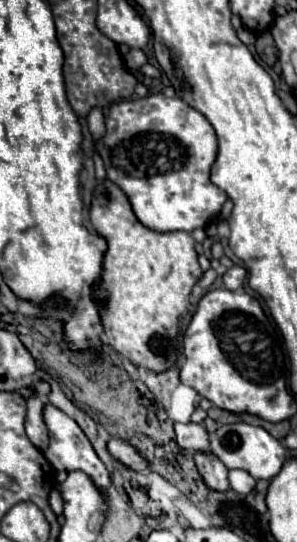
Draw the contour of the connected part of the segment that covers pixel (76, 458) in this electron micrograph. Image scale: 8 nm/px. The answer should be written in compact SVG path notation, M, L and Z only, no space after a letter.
M46 404L44 410L42 410L42 416L44 416L44 424L48 426L48 432L50 432L50 446L48 450L44 452L46 460L56 468L56 470L66 470L66 472L72 472L72 470L80 470L84 474L88 474L92 478L92 482L96 484L96 488L106 494L108 486L110 486L110 476L108 476L108 470L106 466L102 464L102 460L96 456L92 444L88 442L88 438L84 436L84 432L80 430L80 426L70 418L66 416L62 410L58 410L56 406L52 404Z

